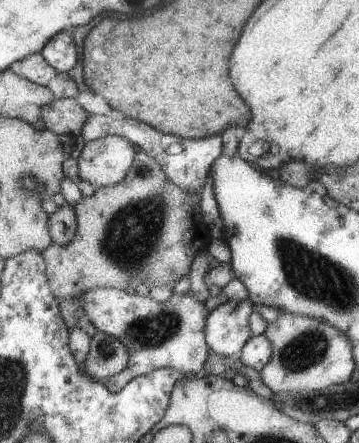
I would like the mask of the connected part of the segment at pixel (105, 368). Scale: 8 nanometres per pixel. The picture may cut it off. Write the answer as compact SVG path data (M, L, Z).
M98 333L92 338L89 357L85 359L82 369L89 377L114 377L129 365L129 349L113 335Z

